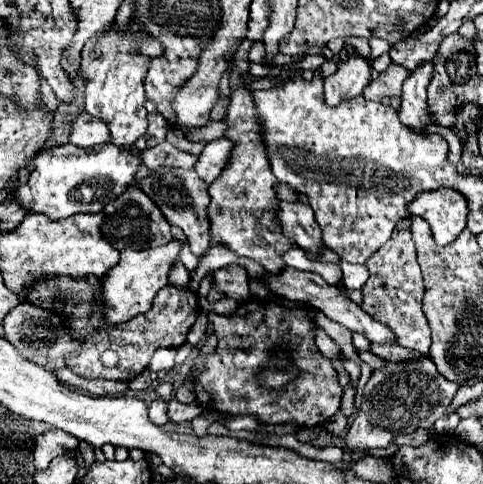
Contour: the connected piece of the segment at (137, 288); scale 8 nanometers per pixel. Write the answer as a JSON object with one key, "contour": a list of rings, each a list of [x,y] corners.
{"contour":[[[173,237],[163,247],[145,249],[145,251],[131,251],[131,249],[121,251],[121,261],[105,275],[103,289],[101,289],[101,299],[105,301],[107,325],[117,325],[117,323],[129,321],[131,317],[151,309],[153,297],[157,295],[159,289],[163,289],[167,285],[169,271],[179,261],[179,251],[181,251],[181,239],[177,239],[177,237]]]}

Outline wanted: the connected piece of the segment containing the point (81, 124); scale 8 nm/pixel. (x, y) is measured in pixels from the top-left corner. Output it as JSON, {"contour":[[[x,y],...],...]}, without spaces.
{"contour":[[[81,113],[71,125],[69,141],[77,147],[93,147],[99,143],[109,143],[111,133],[105,121],[99,121],[89,113]]]}

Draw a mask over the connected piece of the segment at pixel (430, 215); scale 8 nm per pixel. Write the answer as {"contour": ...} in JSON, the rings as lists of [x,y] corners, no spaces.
{"contour":[[[441,187],[441,189],[435,189],[435,191],[425,191],[425,193],[417,193],[413,197],[413,201],[409,203],[409,213],[411,215],[421,215],[429,225],[431,225],[431,231],[433,231],[433,237],[439,245],[449,245],[453,243],[459,233],[465,229],[467,225],[467,199],[455,191],[455,189],[447,189],[447,187]]]}

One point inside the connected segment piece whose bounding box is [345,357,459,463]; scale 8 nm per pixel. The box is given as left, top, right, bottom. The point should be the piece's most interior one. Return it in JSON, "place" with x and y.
{"place":[401,397]}

